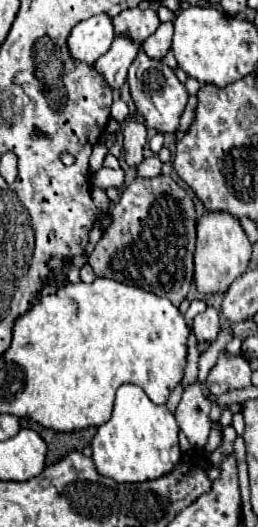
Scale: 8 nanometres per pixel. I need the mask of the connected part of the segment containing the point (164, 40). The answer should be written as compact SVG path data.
M165 22L157 28L157 32L153 36L149 36L141 48L147 56L155 58L155 60L163 60L165 54L169 52L171 48L171 36L173 36L173 24L171 22Z

